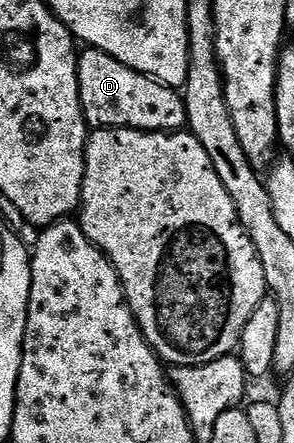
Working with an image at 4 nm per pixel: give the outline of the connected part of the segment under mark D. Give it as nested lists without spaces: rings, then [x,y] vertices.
[[[84,48],[78,58],[79,98],[88,126],[144,131],[179,131],[186,126],[187,108],[176,90],[125,67],[99,49]]]

